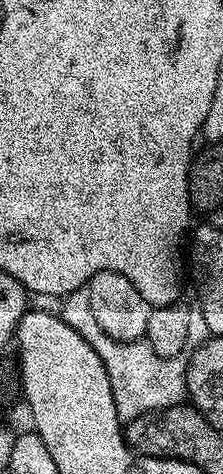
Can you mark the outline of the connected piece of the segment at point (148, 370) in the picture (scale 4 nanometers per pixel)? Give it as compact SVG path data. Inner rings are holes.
M88 288L71 291L60 305L59 315L65 320L67 327L79 331L79 335L83 335L83 339L87 339L91 347L95 347L95 355L103 359L103 367L111 383L111 395L115 399L115 411L122 423L134 421L144 413L154 413L157 409L182 404L186 400L186 362L181 357L155 355L149 342L144 339L140 341L111 339L111 335L107 335L95 320L95 311L91 311Z

